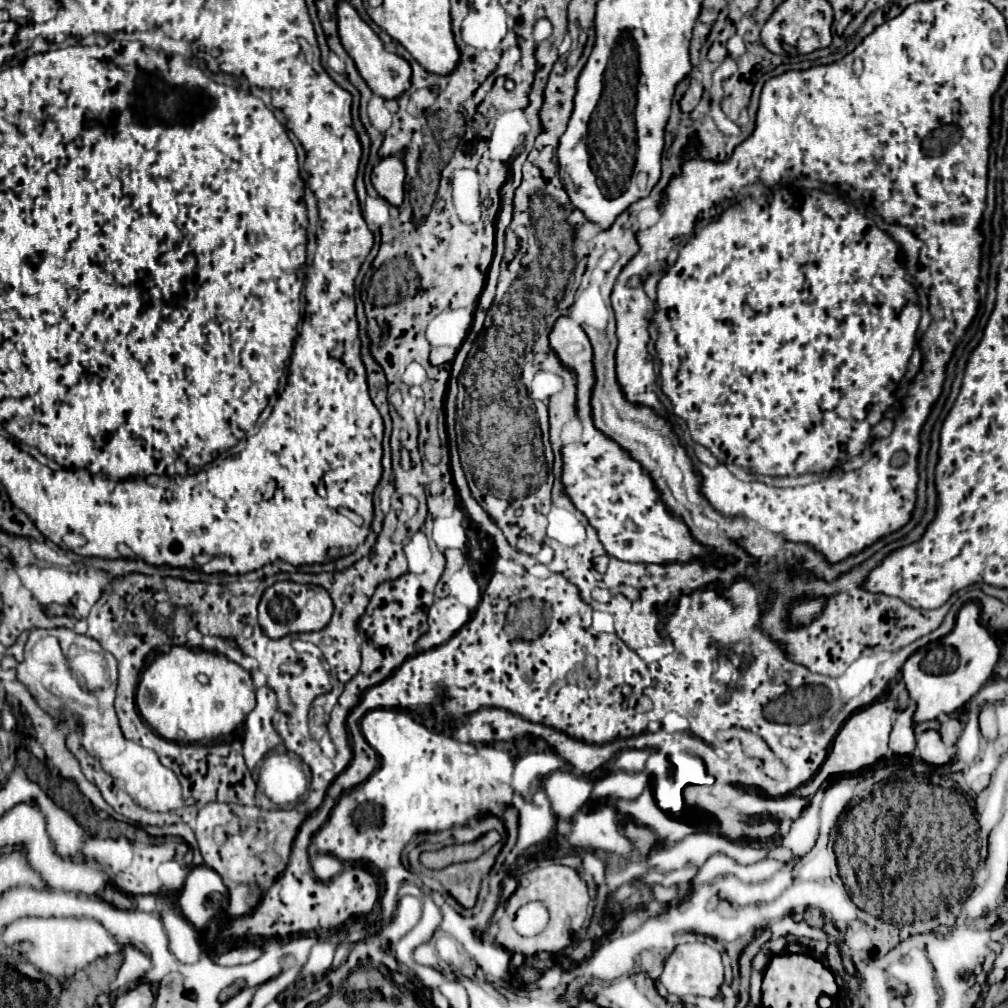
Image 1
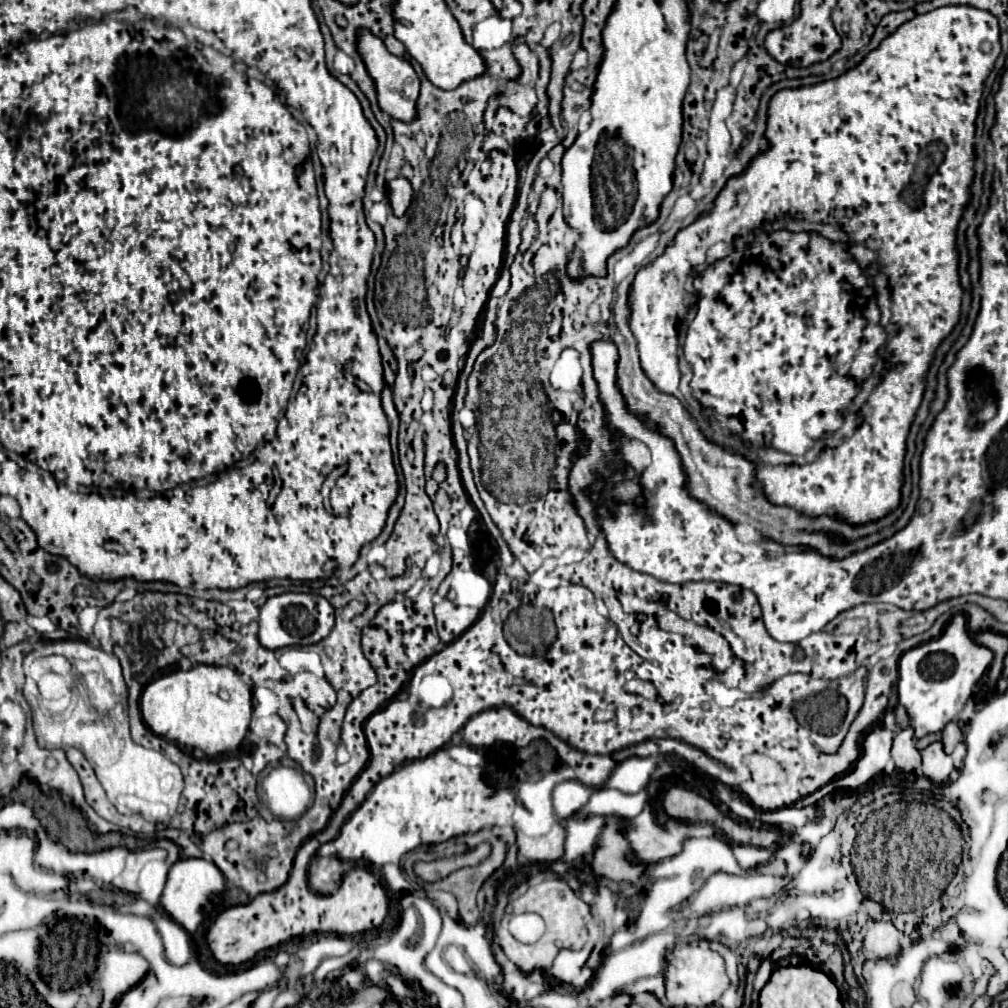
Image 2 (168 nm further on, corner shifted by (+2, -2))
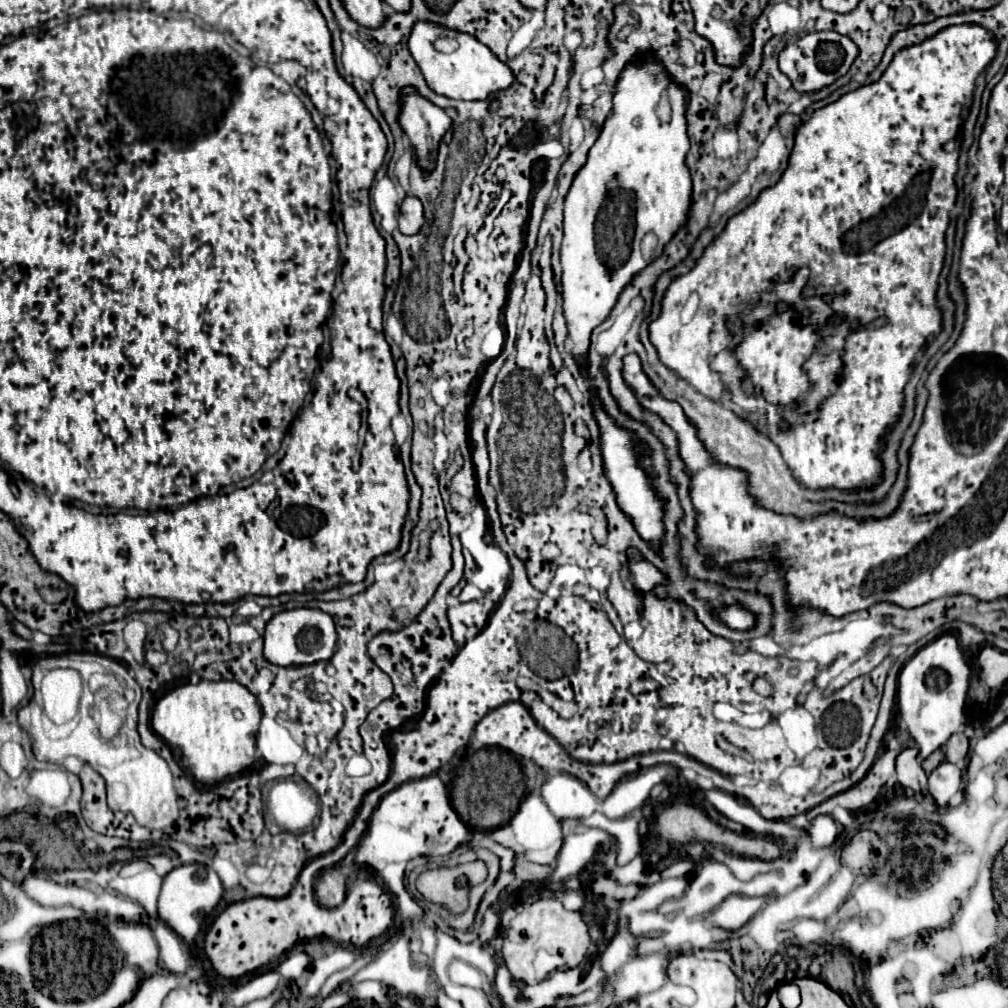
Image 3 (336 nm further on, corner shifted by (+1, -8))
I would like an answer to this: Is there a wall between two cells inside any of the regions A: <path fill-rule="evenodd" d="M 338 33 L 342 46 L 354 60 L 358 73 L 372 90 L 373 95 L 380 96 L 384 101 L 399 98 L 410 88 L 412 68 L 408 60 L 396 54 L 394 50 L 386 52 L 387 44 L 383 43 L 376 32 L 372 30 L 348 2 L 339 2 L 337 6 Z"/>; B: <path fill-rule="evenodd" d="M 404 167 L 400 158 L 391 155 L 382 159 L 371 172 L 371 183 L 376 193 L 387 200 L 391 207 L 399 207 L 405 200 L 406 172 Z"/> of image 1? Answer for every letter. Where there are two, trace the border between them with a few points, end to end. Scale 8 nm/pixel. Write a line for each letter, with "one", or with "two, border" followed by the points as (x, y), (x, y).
A: one
B: one

